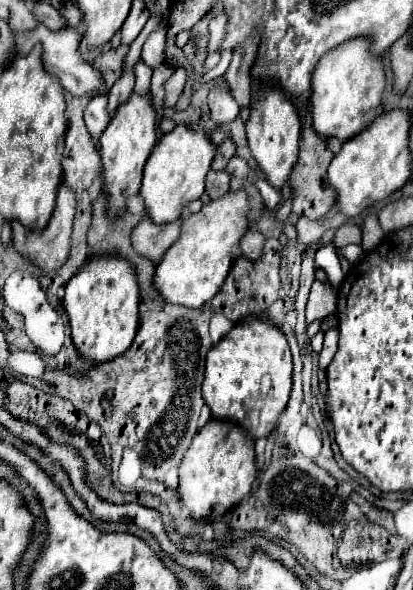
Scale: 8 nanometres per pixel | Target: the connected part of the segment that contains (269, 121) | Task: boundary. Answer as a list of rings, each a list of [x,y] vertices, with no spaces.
[[[276,89],[260,91],[252,97],[250,105],[250,121],[246,123],[248,145],[252,157],[258,161],[260,169],[264,171],[268,183],[278,191],[290,181],[292,169],[298,163],[298,141],[300,141],[300,117],[294,105]]]

